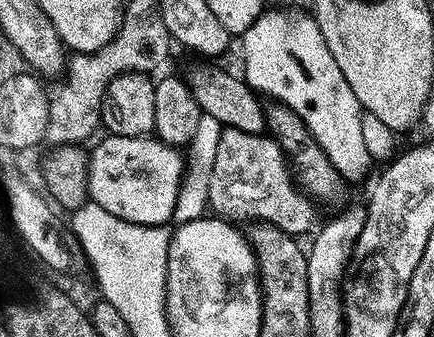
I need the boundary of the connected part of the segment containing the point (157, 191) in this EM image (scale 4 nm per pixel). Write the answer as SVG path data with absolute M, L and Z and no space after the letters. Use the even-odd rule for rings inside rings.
M104 135L88 153L88 196L91 204L102 207L102 211L110 211L110 215L118 215L118 219L126 219L126 223L139 225L163 225L172 221L172 213L176 210L176 196L180 190L180 178L184 176L185 162L180 161L181 150L165 145L159 139L146 137L114 137Z

